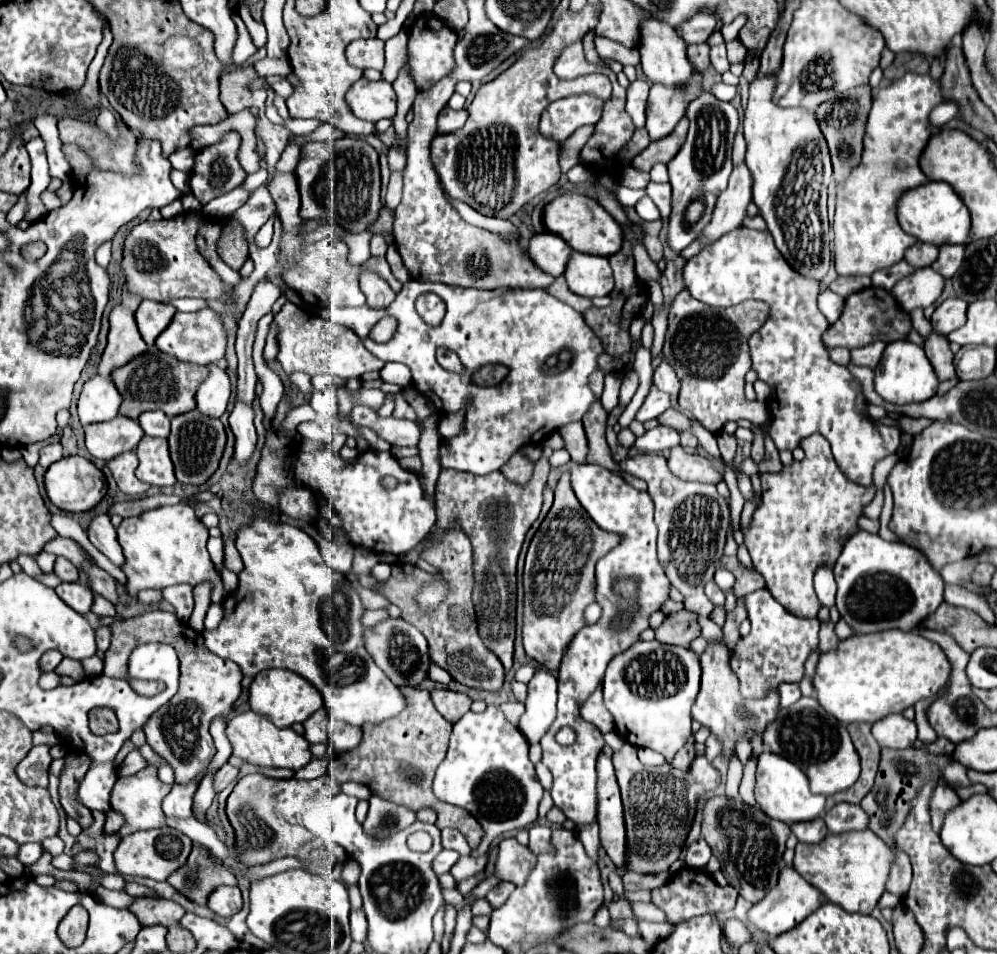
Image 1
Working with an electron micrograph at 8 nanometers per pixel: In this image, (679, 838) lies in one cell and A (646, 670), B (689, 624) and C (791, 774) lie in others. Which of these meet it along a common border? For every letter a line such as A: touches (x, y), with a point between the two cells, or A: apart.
A: touches (631, 744)
B: apart
C: apart

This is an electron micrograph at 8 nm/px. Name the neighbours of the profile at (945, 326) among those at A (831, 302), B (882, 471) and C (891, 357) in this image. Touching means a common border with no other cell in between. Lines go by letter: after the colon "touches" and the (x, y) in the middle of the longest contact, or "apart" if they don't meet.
A: apart
B: apart
C: apart

